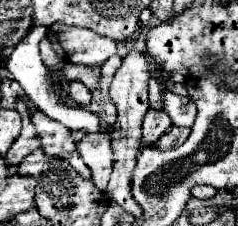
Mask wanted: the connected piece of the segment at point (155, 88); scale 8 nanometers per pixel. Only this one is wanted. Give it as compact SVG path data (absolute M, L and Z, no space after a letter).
M155 77L149 81L149 109L161 111L163 109L163 99L161 99L161 85Z

